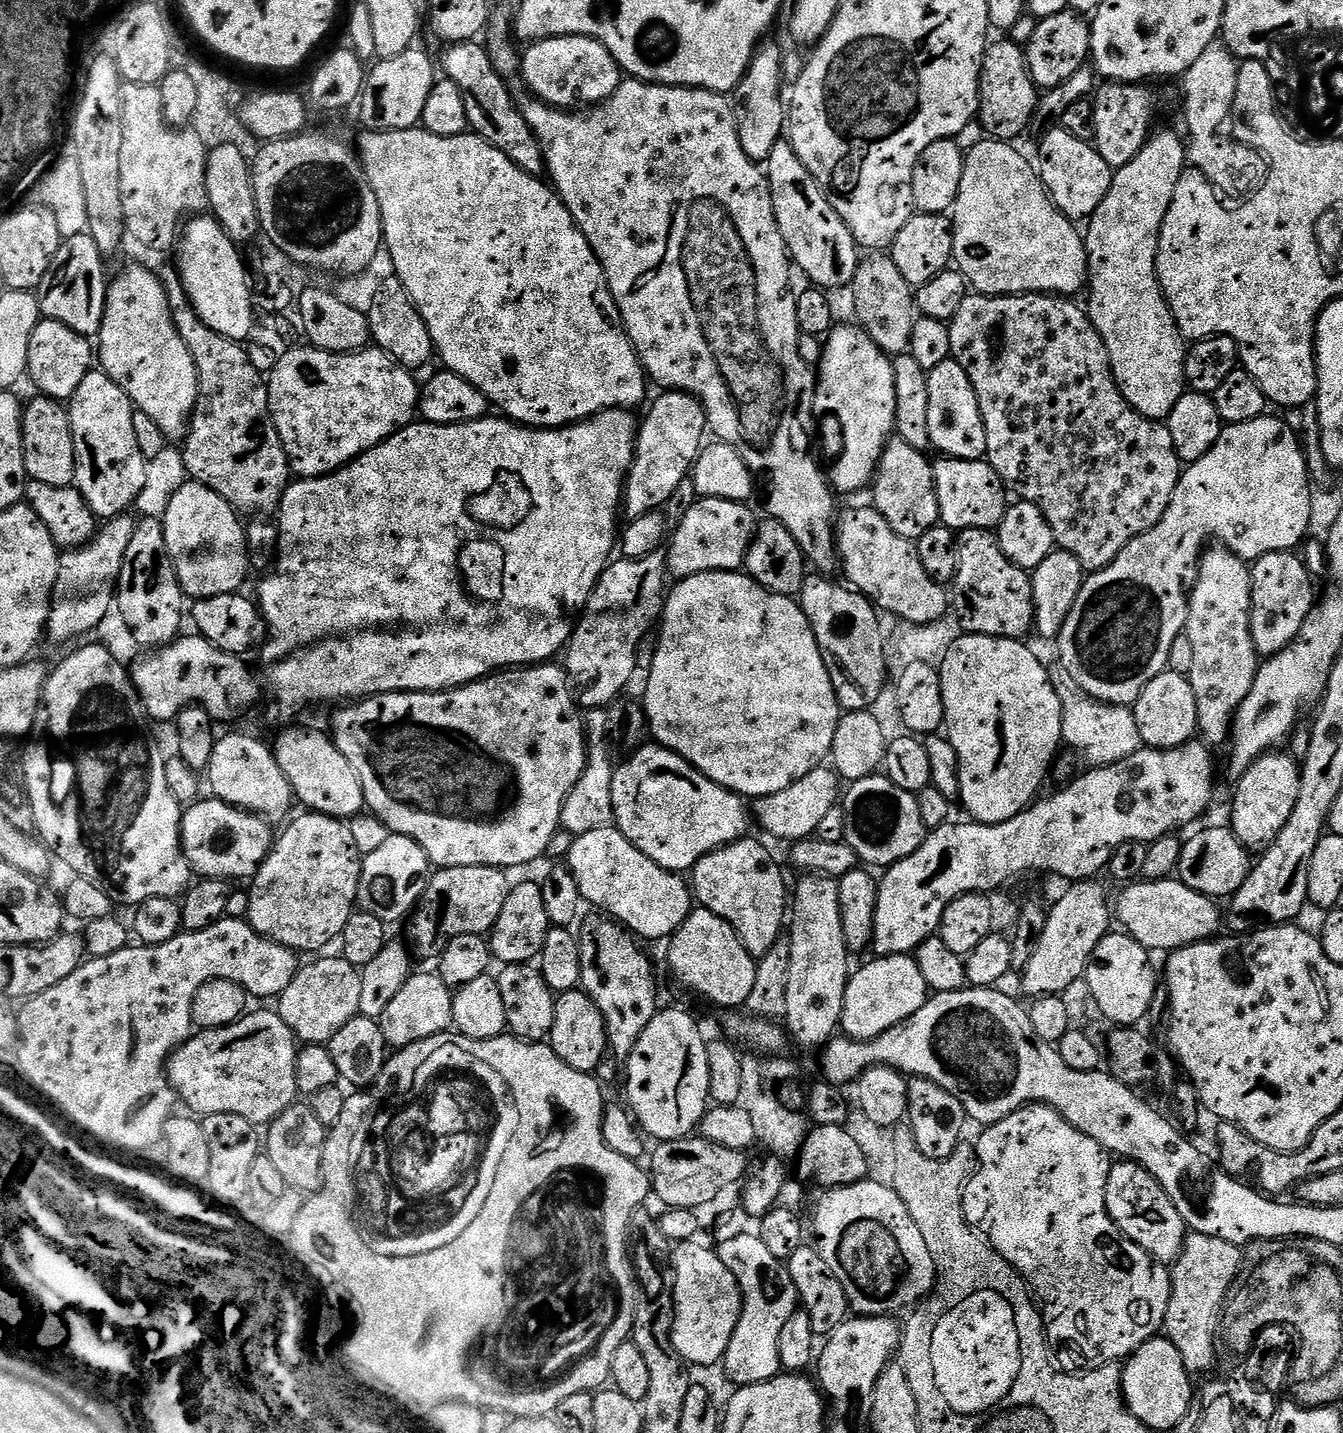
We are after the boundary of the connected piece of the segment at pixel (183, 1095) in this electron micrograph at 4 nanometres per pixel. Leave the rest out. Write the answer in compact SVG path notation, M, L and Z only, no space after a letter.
M249 1011L238 1022L225 1028L205 1028L189 1035L168 1058L168 1080L179 1099L193 1108L201 1117L210 1114L242 1114L252 1124L267 1126L278 1119L286 1109L297 1103L295 1034L282 1022L279 1011Z

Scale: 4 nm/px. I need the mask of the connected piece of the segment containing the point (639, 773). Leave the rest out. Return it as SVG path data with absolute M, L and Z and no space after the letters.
M648 742L645 748L638 749L624 765L621 763L617 767L612 793L615 827L631 844L638 846L638 850L642 850L650 862L677 874L691 873L692 867L706 858L706 854L747 837L748 827L753 827L754 824L754 816L745 797L729 788L718 786L718 782L706 778L693 764L655 742Z

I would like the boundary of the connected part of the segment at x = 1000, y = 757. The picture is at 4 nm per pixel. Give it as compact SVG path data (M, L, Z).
M963 634L948 649L946 660L938 669L940 685L942 686L942 702L944 703L944 723L946 725L946 739L954 746L954 754L958 754L958 770L960 771L960 799L959 803L969 812L971 819L977 824L997 824L1010 822L1018 814L1022 814L1041 795L1040 787L1052 768L1052 759L1056 751L1062 748L1064 735L1062 734L1062 702L1058 702L1058 694L1048 677L1048 668L1030 649L1024 645L1023 639L1011 640L1001 636L973 636Z

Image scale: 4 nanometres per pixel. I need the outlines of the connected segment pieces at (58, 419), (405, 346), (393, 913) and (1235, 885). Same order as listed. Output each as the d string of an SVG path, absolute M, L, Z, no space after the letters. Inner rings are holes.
M37 395L24 405L22 418L22 450L26 452L26 470L29 481L37 480L46 486L70 488L76 483L74 434L67 407L61 401Z
M388 274L388 277L377 286L376 293L372 296L372 305L367 306L366 313L371 343L390 354L402 367L417 370L416 368L422 367L428 359L433 359L434 349L430 330L422 314L414 306L406 286L402 286L402 282L394 274Z
M389 834L386 843L379 850L374 850L374 854L363 857L363 862L356 895L359 911L374 914L388 926L392 926L395 920L403 921L423 901L434 871L426 850L422 850L422 846L414 842L414 838L395 834Z
M1231 827L1204 828L1184 840L1178 879L1190 886L1190 890L1198 890L1198 894L1203 896L1230 898L1252 873L1254 860L1248 856L1251 856L1249 849L1234 835Z

